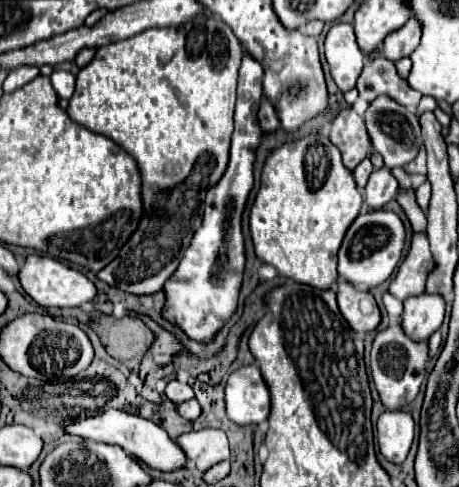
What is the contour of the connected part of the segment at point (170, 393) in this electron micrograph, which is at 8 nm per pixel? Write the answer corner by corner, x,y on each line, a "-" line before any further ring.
174,379
174,381
170,381
166,385
166,397
170,401
174,401
174,403
182,403
182,401
192,399
194,397
194,391
192,391
192,387
188,383
180,383
180,381

